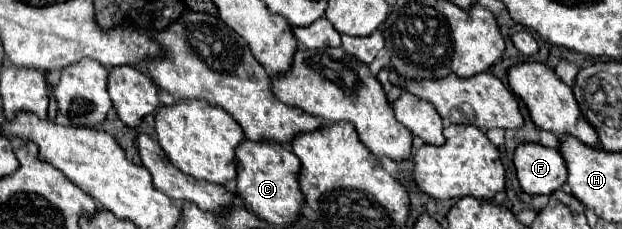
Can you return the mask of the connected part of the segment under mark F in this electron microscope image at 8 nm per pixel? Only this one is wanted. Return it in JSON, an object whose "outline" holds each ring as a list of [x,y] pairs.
{"outline":[[[521,144],[515,148],[513,164],[517,170],[517,180],[527,194],[551,194],[567,180],[565,160],[555,148]]]}

